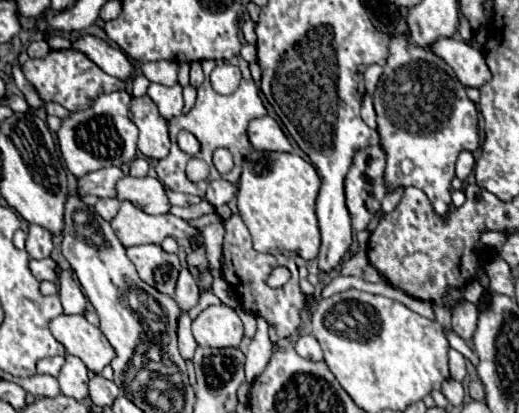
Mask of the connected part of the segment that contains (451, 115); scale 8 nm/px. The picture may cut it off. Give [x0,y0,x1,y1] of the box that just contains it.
[373,36,479,220]

